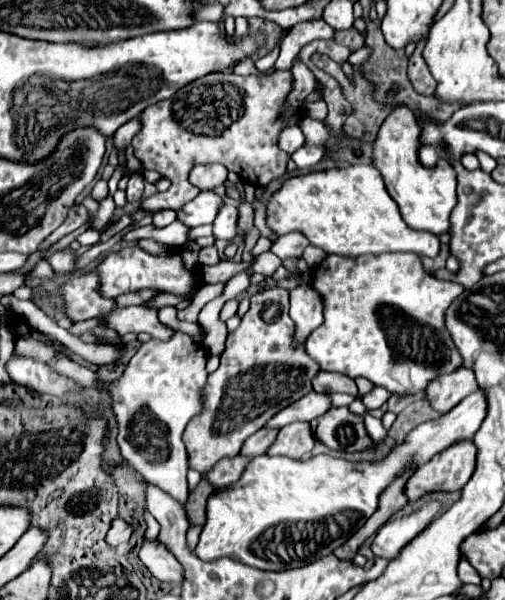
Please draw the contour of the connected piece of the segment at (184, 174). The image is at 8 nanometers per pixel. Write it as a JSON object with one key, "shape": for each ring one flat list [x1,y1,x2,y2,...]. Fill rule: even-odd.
{"shape":[[284,70,258,76,212,72,210,76,186,84,186,88,180,88,170,100,146,108,142,112,142,130,132,140,134,156,146,168,168,178,170,188,150,200,142,200,142,208,148,212,160,208,176,210,193,200,200,190,190,184,188,176,196,164,218,162,260,188,284,176,288,154,278,148,278,132,290,124,300,126,302,120,300,110,286,118,286,98,292,90,292,82,292,72]]}

